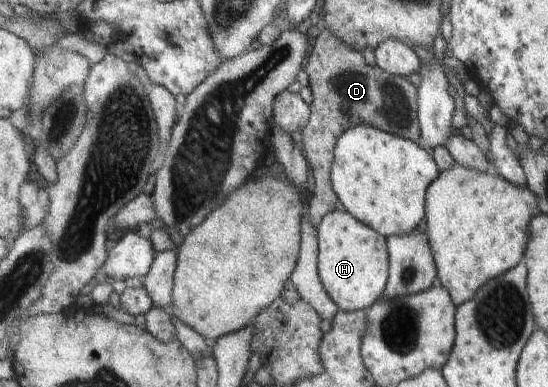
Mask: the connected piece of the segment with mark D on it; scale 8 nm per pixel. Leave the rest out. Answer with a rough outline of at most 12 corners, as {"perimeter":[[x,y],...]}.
{"perimeter":[[336,33],[316,37],[303,130],[318,230],[342,210],[331,164],[360,124],[425,148],[417,88],[370,66]]}

